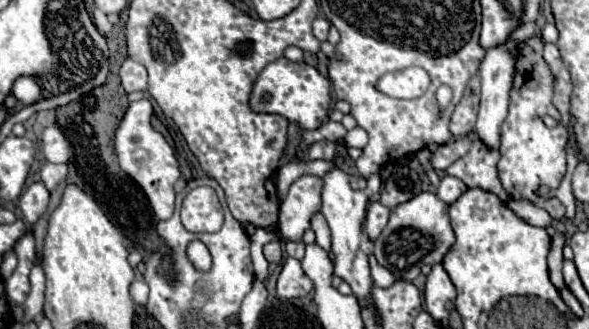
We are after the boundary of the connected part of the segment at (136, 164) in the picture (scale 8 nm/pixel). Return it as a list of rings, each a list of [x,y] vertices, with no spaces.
[[[147,99],[131,103],[115,133],[115,151],[119,157],[121,169],[129,177],[133,177],[139,183],[139,187],[145,191],[155,215],[159,219],[169,219],[175,207],[173,183],[181,177],[181,173],[179,173],[179,163],[175,159],[171,145],[163,139],[161,133],[157,133],[151,127],[151,115],[153,115],[153,107]]]

